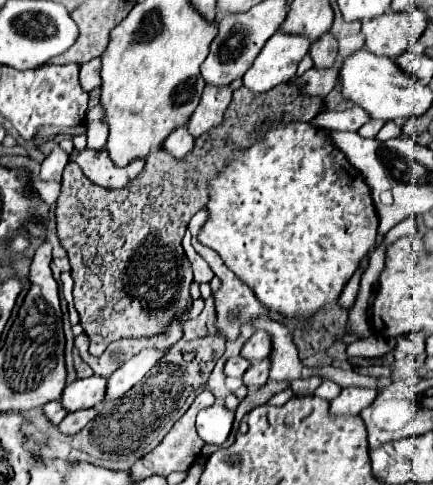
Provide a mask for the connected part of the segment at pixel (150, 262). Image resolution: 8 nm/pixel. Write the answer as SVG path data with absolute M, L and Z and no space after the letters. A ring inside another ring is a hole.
M293 83L277 85L267 93L251 93L247 87L241 87L233 91L233 99L225 111L223 121L217 127L203 133L201 137L197 137L193 149L183 159L175 159L165 149L159 149L157 153L147 155L143 171L123 189L111 191L91 183L77 163L69 163L65 167L61 181L63 187L55 209L57 237L71 261L71 277L75 281L75 309L79 311L81 325L89 335L91 355L101 355L109 343L123 337L155 335L167 323L171 323L175 315L191 307L189 285L193 281L193 271L181 247L181 239L187 231L189 219L199 209L203 209L203 203L207 203L207 183L211 181L211 177L215 177L221 165L227 163L233 149L249 147L253 143L255 133L263 127L267 119L283 117L291 121L311 121L323 111L323 97L305 95L301 93L299 85Z

